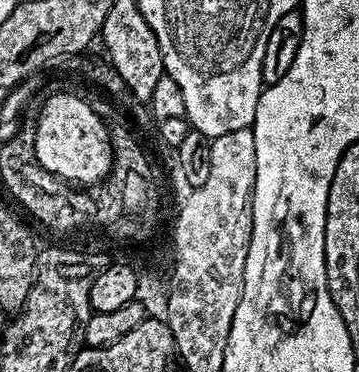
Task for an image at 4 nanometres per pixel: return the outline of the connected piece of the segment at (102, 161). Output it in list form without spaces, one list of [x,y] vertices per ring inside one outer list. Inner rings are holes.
[[[52,94],[40,110],[40,119],[36,122],[36,142],[34,141],[34,158],[41,169],[53,179],[62,178],[68,184],[80,188],[92,188],[104,180],[112,166],[112,148],[109,138],[109,127],[104,127],[96,110],[84,98],[76,94]]]

